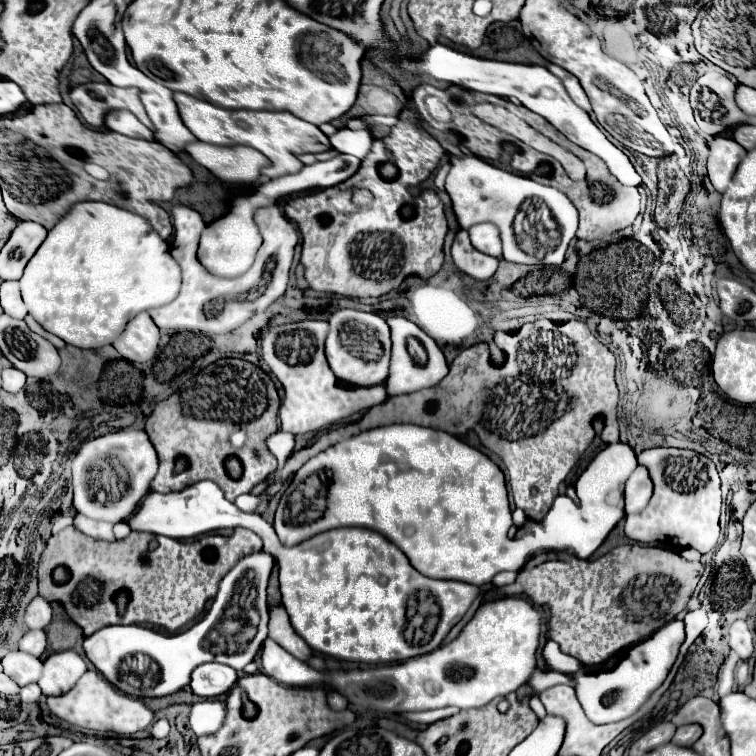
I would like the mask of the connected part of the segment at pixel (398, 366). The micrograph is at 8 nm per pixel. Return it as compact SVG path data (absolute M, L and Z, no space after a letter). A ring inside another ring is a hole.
M392 316L386 322L392 330L392 360L390 360L390 376L386 380L388 394L390 396L410 394L410 392L416 392L422 388L436 386L448 374L446 358L444 358L442 350L436 346L436 342L408 318ZM422 368L434 368L434 372L422 372Z

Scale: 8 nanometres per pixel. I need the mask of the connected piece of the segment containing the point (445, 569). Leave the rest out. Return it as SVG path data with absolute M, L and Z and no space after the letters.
M392 424L342 440L310 458L284 490L276 510L274 530L280 542L294 546L318 532L340 526L370 528L394 542L424 576L482 586L506 568L502 564L502 548L506 548L506 524L510 520L504 474L486 454L442 430Z

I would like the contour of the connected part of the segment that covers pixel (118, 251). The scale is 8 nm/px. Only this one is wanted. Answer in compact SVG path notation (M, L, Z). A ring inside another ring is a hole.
M78 202L66 212L66 216L62 216L62 220L58 220L58 224L48 232L46 240L40 244L36 254L26 264L24 274L20 278L20 290L22 290L22 300L28 306L28 314L44 330L56 334L66 344L72 344L76 348L100 348L102 344L110 344L122 332L122 328L128 324L128 320L132 316L130 312L142 312L142 310L150 310L150 308L158 308L158 306L170 304L180 292L180 268L178 268L178 262L174 262L174 258L170 256L168 244L158 236L158 232L142 216L132 214L128 210L122 210L122 208L116 208L116 206L106 204L106 202Z

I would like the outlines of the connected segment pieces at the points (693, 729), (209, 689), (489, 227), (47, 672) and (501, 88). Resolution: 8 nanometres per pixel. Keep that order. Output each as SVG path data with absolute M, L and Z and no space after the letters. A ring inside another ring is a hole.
M686 724L676 730L672 742L678 746L692 746L700 736L702 736L702 728L698 724Z
M208 662L208 664L200 664L192 672L190 688L196 696L214 698L214 696L226 694L236 680L238 680L238 674L234 668L218 662Z
M474 224L470 230L470 240L472 240L472 246L484 254L490 254L490 256L496 256L500 258L502 256L502 242L500 242L500 236L498 236L498 228L494 228L494 224Z
M74 650L50 654L44 660L44 672L38 686L46 696L60 696L62 692L70 690L86 670L86 662Z
M434 44L428 46L428 50L420 56L420 58L406 58L406 60L398 60L396 62L402 74L410 74L410 76L430 76L448 84L458 84L464 86L468 90L474 92L482 92L482 94L494 94L500 98L518 98L522 106L526 106L528 110L540 114L542 118L546 118L558 132L562 132L570 142L590 150L592 154L596 154L598 158L602 158L608 166L608 170L624 184L624 186L640 186L642 180L638 176L638 172L634 170L632 162L628 160L628 156L616 148L606 136L604 132L590 120L590 116L572 102L572 98L568 96L566 88L560 84L560 80L550 74L544 66L534 66L534 64L514 64L514 62L500 62L500 60L486 60L486 58L476 58L472 54L454 50L450 46L444 44Z

